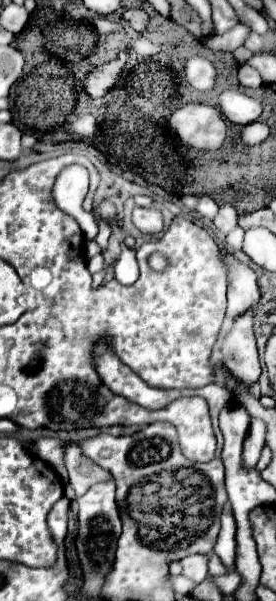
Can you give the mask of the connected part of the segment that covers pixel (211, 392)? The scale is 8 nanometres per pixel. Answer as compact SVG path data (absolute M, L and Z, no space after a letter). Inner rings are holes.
M213 383L213 385L207 385L207 387L201 387L201 389L195 389L195 395L201 395L209 405L211 405L211 419L217 421L217 415L219 411L225 407L225 403L229 403L231 399L231 391L225 387L225 385L219 385L219 383Z

